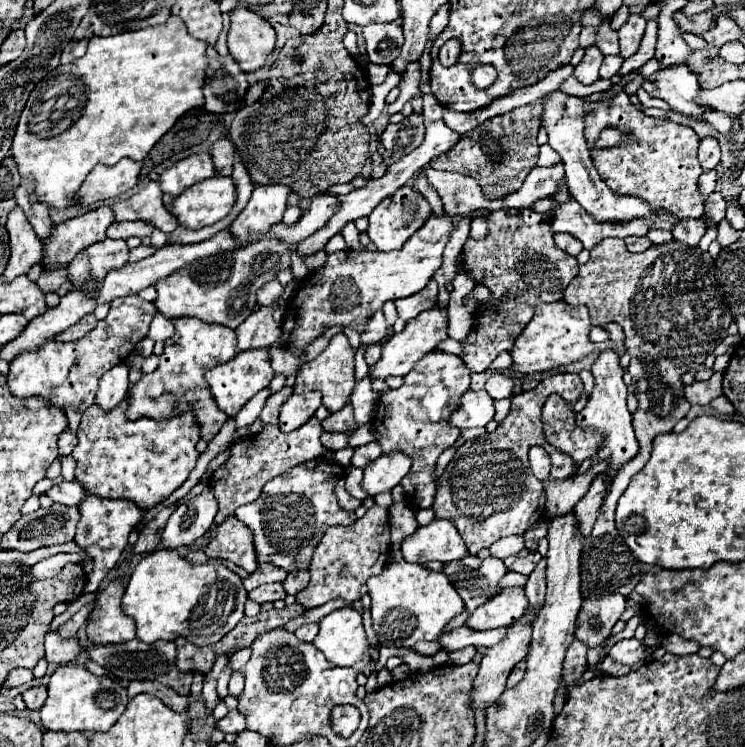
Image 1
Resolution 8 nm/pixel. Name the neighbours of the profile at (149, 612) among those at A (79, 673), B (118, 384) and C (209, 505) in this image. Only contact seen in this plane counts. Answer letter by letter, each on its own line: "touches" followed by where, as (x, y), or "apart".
A: apart
B: apart
C: touches (171, 549)

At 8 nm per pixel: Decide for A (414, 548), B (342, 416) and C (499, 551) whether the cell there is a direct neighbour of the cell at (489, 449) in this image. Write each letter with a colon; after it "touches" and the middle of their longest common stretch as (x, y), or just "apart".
A: touches (456, 529)
B: apart
C: touches (505, 537)

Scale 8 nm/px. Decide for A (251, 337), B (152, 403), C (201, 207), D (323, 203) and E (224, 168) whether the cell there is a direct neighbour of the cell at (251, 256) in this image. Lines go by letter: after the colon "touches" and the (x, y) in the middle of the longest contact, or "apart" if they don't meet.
A: touches (244, 321)
B: touches (205, 322)
C: apart
D: touches (281, 240)
E: apart

